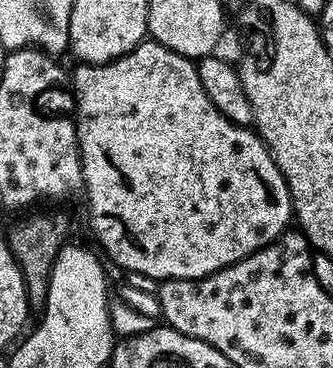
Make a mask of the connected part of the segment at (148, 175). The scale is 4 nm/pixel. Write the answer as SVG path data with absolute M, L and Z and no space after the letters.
M146 40L141 45L136 46L130 54L125 54L122 58L117 58L113 62L99 62L96 64L78 65L78 70L71 74L71 82L73 78L73 86L77 89L77 118L75 117L77 127L77 144L81 152L81 167L83 168L83 176L85 184L84 193L89 193L89 210L93 213L93 230L97 233L99 241L105 245L105 250L122 266L125 270L130 270L133 274L142 274L145 278L157 278L156 280L164 280L166 278L178 278L179 280L195 280L202 278L208 274L219 272L223 268L227 268L231 264L235 264L239 260L243 260L247 256L254 254L256 250L269 246L272 242L277 241L282 234L290 229L289 221L294 221L293 197L289 194L289 185L285 183L283 172L278 168L277 161L273 159L269 153L268 146L261 141L260 137L252 129L244 126L236 126L231 120L227 120L227 116L223 116L223 112L219 112L219 108L215 108L215 104L211 104L211 96L207 96L207 92L203 88L203 80L199 80L199 72L197 71L194 59L184 58L179 52L171 52L171 48L167 48L163 44L152 40Z

